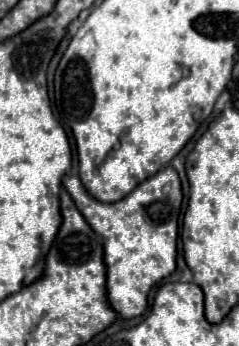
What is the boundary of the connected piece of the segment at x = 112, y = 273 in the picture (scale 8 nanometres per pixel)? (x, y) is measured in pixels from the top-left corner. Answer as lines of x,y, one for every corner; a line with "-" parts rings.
167,166
141,182
123,200
105,204
95,200
77,176
65,176
63,186
87,224
103,238
103,260
107,268
107,300
123,318
141,316
147,308
149,290
175,270
177,220
181,212
181,182
177,172

